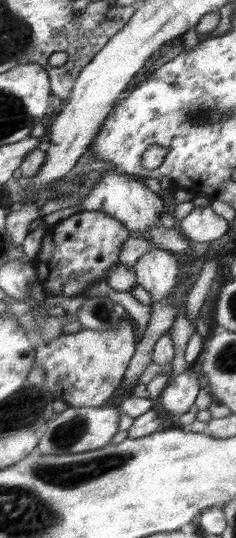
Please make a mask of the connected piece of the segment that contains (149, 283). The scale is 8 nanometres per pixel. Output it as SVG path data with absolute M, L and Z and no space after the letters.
M153 248L134 266L137 285L149 292L152 304L168 298L177 284L177 260L165 249Z

